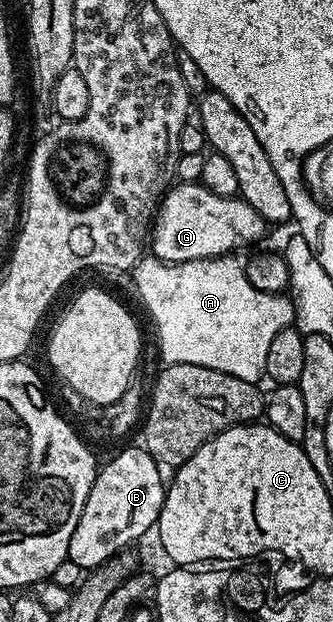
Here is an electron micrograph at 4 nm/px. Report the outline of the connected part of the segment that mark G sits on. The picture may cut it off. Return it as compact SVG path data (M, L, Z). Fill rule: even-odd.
M197 182L173 184L165 191L151 223L151 254L161 262L220 258L232 255L236 246L259 241L265 230L267 224L259 212L240 196L215 196L215 192Z

